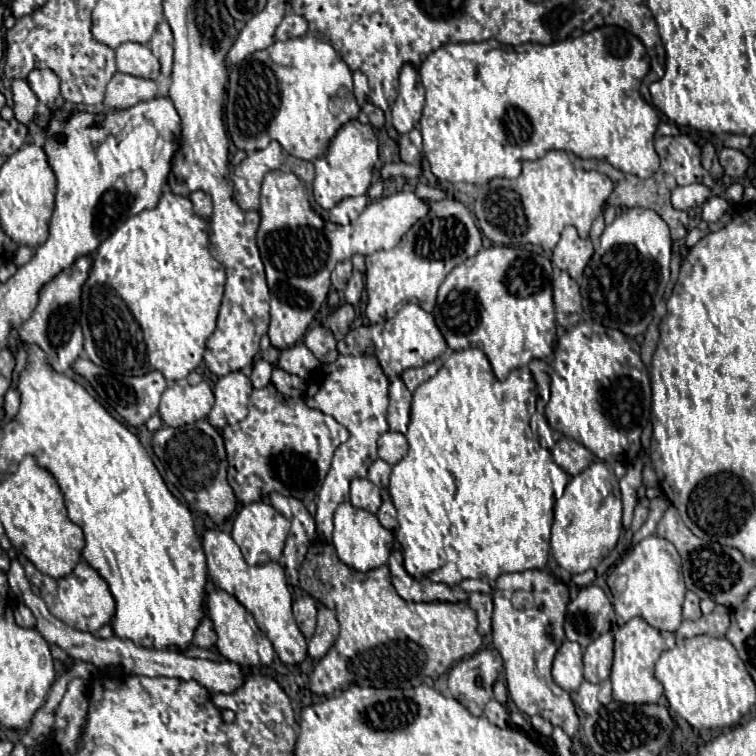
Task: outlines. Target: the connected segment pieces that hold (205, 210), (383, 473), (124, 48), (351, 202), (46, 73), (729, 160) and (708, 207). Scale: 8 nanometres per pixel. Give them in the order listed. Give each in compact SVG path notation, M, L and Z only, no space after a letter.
M193 192L189 196L189 200L193 202L193 212L197 216L201 216L203 220L209 220L211 218L211 212L213 212L213 204L211 204L211 196L207 192Z
M377 458L377 460L371 464L367 478L369 478L373 484L377 484L379 488L387 488L387 486L389 486L389 476L391 476L391 466L389 466L387 462L383 462L383 460Z
M125 42L115 50L115 54L117 54L117 70L119 72L157 80L159 60L153 56L153 52L145 44Z
M357 196L357 198L345 198L343 202L339 202L331 212L329 212L329 218L337 224L349 224L353 222L361 212L363 208L367 206L367 196Z
M49 68L33 70L27 76L27 82L29 82L31 90L35 92L35 96L39 98L39 102L43 102L43 104L59 102L59 78Z
M723 148L719 154L719 162L725 174L731 178L743 178L749 168L749 158L741 150L733 150L733 148Z
M711 196L705 204L703 204L703 214L701 214L701 218L705 220L705 222L717 222L727 210L729 210L731 206L729 206L729 202L725 200L725 198L721 198L721 196Z

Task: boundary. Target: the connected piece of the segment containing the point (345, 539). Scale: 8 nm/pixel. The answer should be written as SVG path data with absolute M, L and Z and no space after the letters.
M343 502L335 510L333 546L335 546L341 562L345 562L349 568L359 570L359 572L369 572L369 570L375 570L375 568L387 564L389 552L393 548L393 532L383 528L375 514L361 510L361 508L353 508L349 502Z

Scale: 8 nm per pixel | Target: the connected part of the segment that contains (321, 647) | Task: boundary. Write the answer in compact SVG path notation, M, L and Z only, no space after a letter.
M319 606L317 630L309 640L309 658L313 660L313 664L317 664L327 654L327 650L335 644L337 636L339 636L339 622L335 618L335 612L325 606Z

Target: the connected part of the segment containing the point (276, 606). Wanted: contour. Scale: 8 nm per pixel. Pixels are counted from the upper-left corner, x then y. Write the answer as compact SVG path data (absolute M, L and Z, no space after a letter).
M205 530L203 534L203 550L207 556L209 576L213 584L231 596L235 596L247 612L253 614L257 626L265 632L265 636L271 640L277 656L285 664L299 664L307 658L307 640L299 632L297 622L291 612L291 594L287 590L287 578L279 562L267 562L259 566L249 566L243 560L243 554L239 546L233 542L233 538L221 530Z

